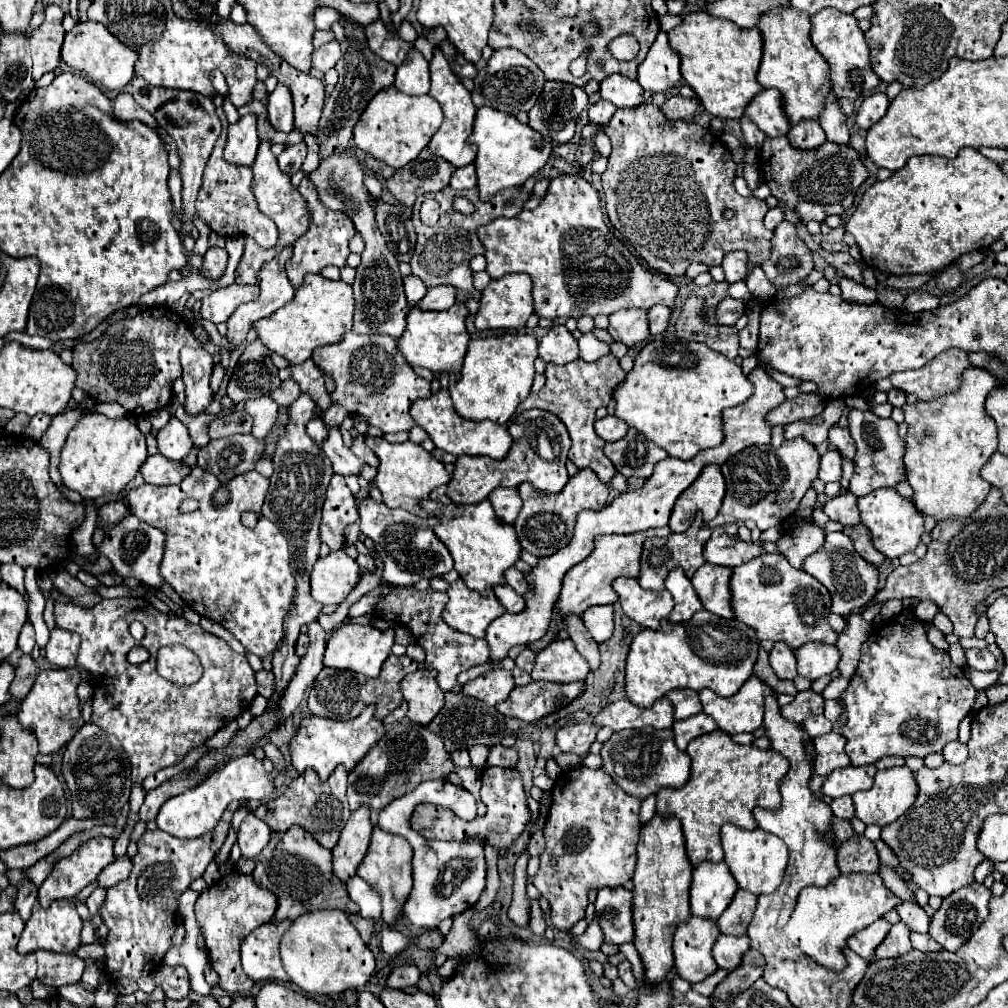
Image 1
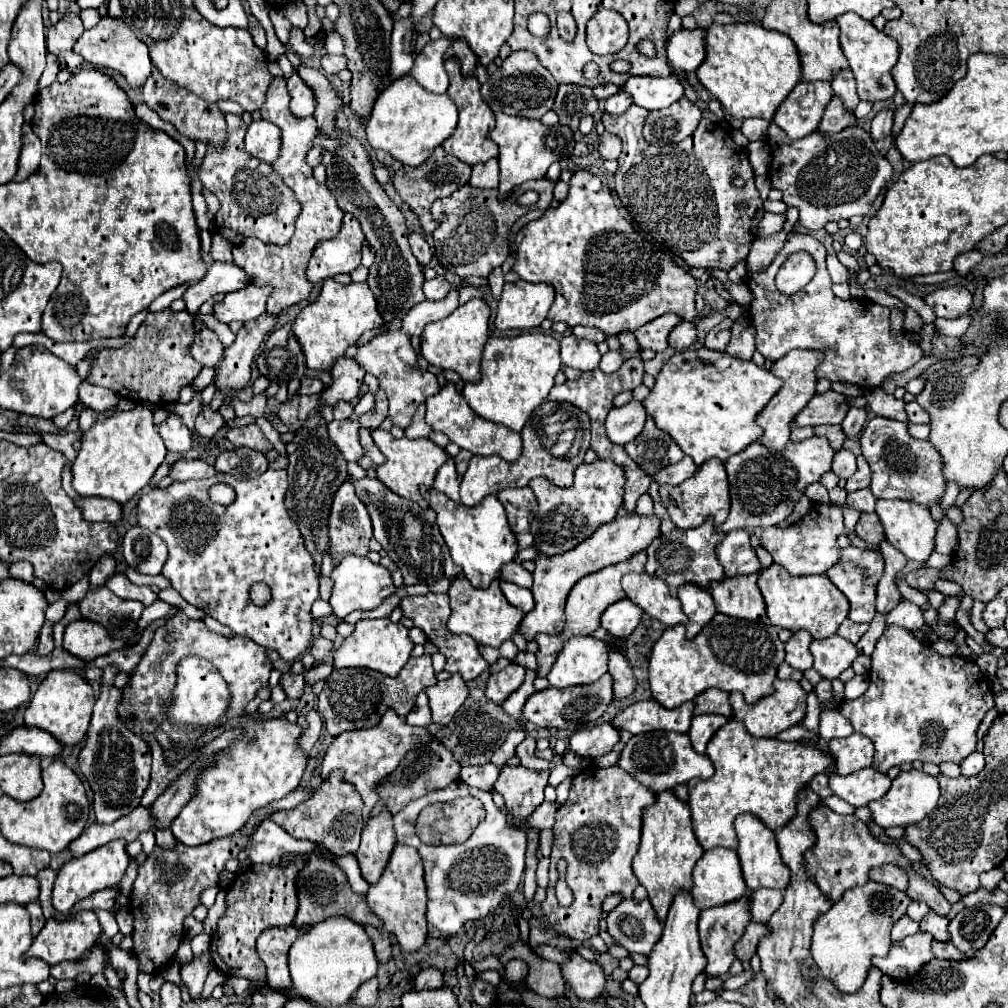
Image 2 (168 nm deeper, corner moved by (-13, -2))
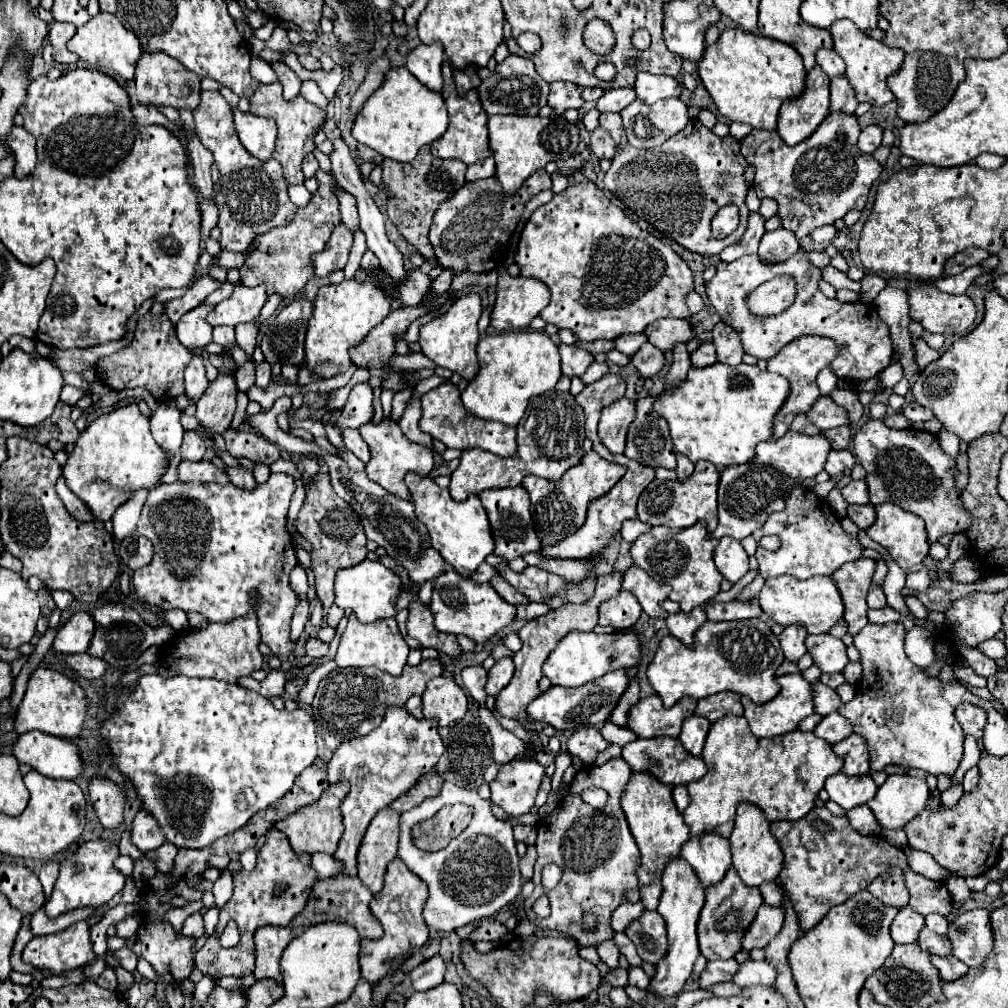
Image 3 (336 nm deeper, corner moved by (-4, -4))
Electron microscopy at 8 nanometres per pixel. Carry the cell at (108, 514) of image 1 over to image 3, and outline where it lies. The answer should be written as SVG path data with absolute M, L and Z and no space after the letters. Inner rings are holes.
M63 476L57 480L57 494L59 494L59 498L63 500L63 504L65 504L65 508L67 508L67 512L69 512L71 516L75 516L77 520L83 520L83 522L93 520L93 516L87 512L87 506L83 504L83 500L79 500L79 498L65 486L65 478L63 478Z

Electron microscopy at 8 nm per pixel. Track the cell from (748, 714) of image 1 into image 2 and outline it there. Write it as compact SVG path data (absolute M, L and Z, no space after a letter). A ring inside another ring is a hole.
M776 678L774 692L770 696L764 696L758 702L748 704L748 702L744 702L742 694L732 692L730 706L732 706L732 718L736 722L742 722L746 726L748 734L752 734L754 738L774 738L778 732L802 722L802 718L806 714L806 692L794 680L778 680Z

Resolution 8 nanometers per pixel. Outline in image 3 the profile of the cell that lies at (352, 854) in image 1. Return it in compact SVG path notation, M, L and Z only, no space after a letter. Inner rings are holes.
M383 808L369 824L359 848L359 878L371 892L383 888L387 864L397 856L399 812Z

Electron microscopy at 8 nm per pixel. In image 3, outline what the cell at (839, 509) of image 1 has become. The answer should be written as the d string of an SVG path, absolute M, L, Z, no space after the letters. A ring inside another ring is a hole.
M851 480L841 488L841 496L849 504L869 504L869 492L865 480Z

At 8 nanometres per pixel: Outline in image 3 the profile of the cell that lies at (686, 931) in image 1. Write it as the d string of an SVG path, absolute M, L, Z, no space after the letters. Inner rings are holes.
M729 868L721 882L707 886L707 900L699 916L697 934L699 934L699 948L707 960L729 960L741 950L741 938L749 930L755 914L763 902L759 888L745 886L735 868Z

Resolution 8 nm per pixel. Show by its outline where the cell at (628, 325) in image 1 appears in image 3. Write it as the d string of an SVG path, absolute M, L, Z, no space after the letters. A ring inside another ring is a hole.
M677 318L657 320L655 324L651 324L651 328L647 328L645 334L649 336L649 342L655 344L663 352L673 350L675 344L687 344L695 336L693 324L691 324L689 318L683 318L683 320L677 320Z

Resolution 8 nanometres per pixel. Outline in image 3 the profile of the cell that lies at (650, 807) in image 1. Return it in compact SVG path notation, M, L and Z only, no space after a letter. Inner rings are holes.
M675 786L675 788L673 788L673 798L675 798L675 804L677 804L679 812L683 812L683 810L689 806L689 802L691 802L685 786Z

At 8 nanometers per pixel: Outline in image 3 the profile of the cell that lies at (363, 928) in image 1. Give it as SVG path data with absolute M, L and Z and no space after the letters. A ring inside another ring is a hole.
M395 858L389 864L385 886L371 900L371 912L381 922L385 934L383 938L377 940L362 939L360 945L361 976L369 984L377 984L387 974L395 974L403 960L409 958L415 950L419 950L429 940L429 930L421 916L423 904L427 902L427 894L429 894L427 886L421 880L417 880L417 876L409 872L409 868L399 858Z

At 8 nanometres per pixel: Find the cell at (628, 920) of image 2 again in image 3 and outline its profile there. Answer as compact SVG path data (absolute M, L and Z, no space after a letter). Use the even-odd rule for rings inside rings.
M645 912L639 920L635 920L625 934L637 946L641 960L657 964L667 954L667 926L659 912Z

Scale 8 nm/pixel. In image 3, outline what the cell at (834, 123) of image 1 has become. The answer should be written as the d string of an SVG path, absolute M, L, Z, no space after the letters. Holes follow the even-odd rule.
M821 48L817 52L817 64L823 68L823 72L829 78L841 76L845 72L845 62L843 62L843 58L833 48Z

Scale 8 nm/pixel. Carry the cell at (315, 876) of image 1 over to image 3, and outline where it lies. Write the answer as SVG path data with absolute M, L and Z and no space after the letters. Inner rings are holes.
M337 876L337 878L329 878L329 880L319 880L313 888L313 894L309 896L307 908L297 918L293 918L289 926L309 928L319 922L345 922L345 924L357 928L361 938L377 940L383 936L383 926L369 910L371 898L373 898L373 892L367 886L363 886L363 890L361 890L361 882L357 876L347 876L347 878Z

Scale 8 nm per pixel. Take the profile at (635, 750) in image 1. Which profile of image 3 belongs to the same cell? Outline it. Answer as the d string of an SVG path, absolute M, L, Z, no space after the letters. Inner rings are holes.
M669 736L637 738L629 742L627 746L623 746L623 760L631 766L633 772L649 772L655 778L659 778L663 784L673 784L673 786L695 782L707 772L707 766L701 758L691 756L677 738L669 738Z

